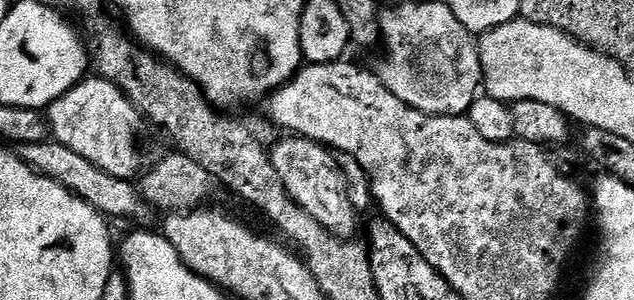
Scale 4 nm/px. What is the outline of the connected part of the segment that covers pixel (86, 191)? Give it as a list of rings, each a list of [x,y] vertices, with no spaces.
[[[46,139],[44,142],[32,142],[31,144],[20,144],[16,148],[19,158],[34,172],[41,176],[52,178],[60,186],[64,186],[72,194],[76,194],[88,206],[92,206],[96,211],[101,212],[107,218],[119,216],[122,220],[130,220],[133,216],[142,216],[148,212],[148,205],[142,199],[139,189],[131,181],[118,180],[112,174],[92,166],[80,154],[74,150],[68,150],[68,146],[59,144],[53,139]]]

